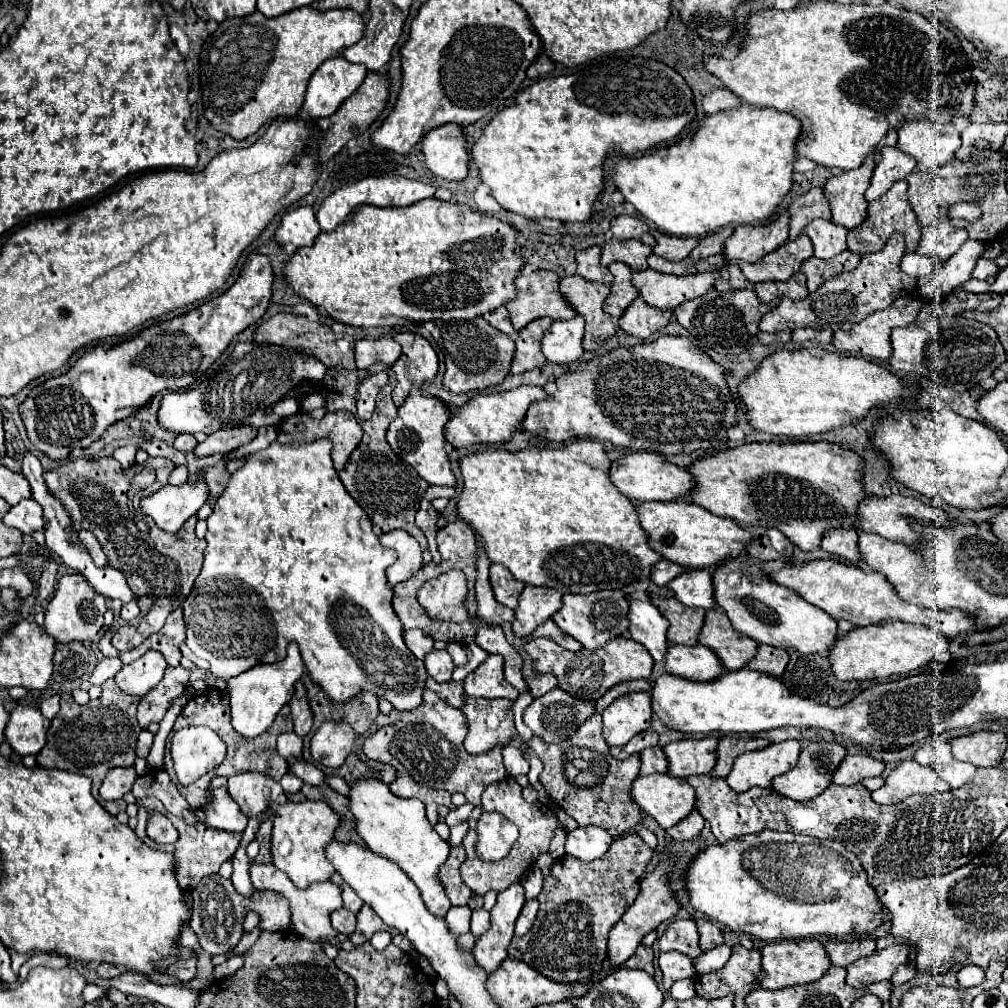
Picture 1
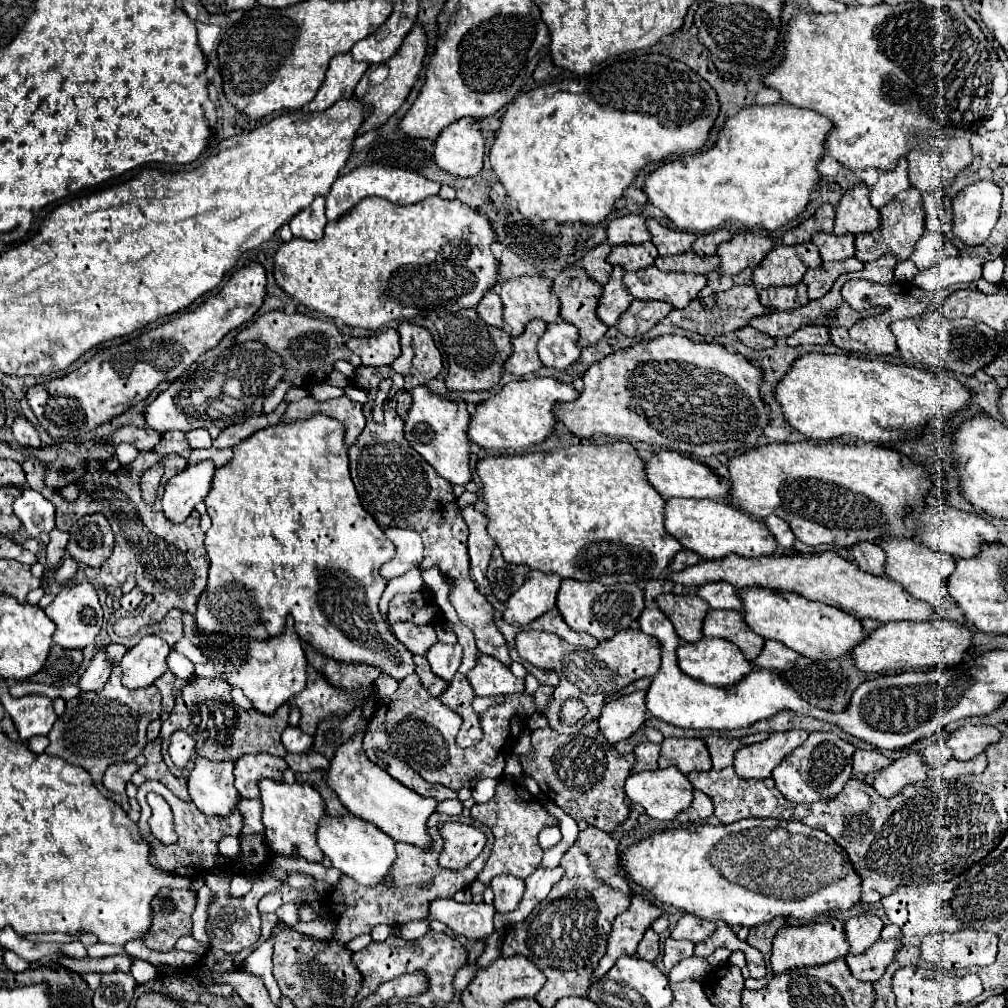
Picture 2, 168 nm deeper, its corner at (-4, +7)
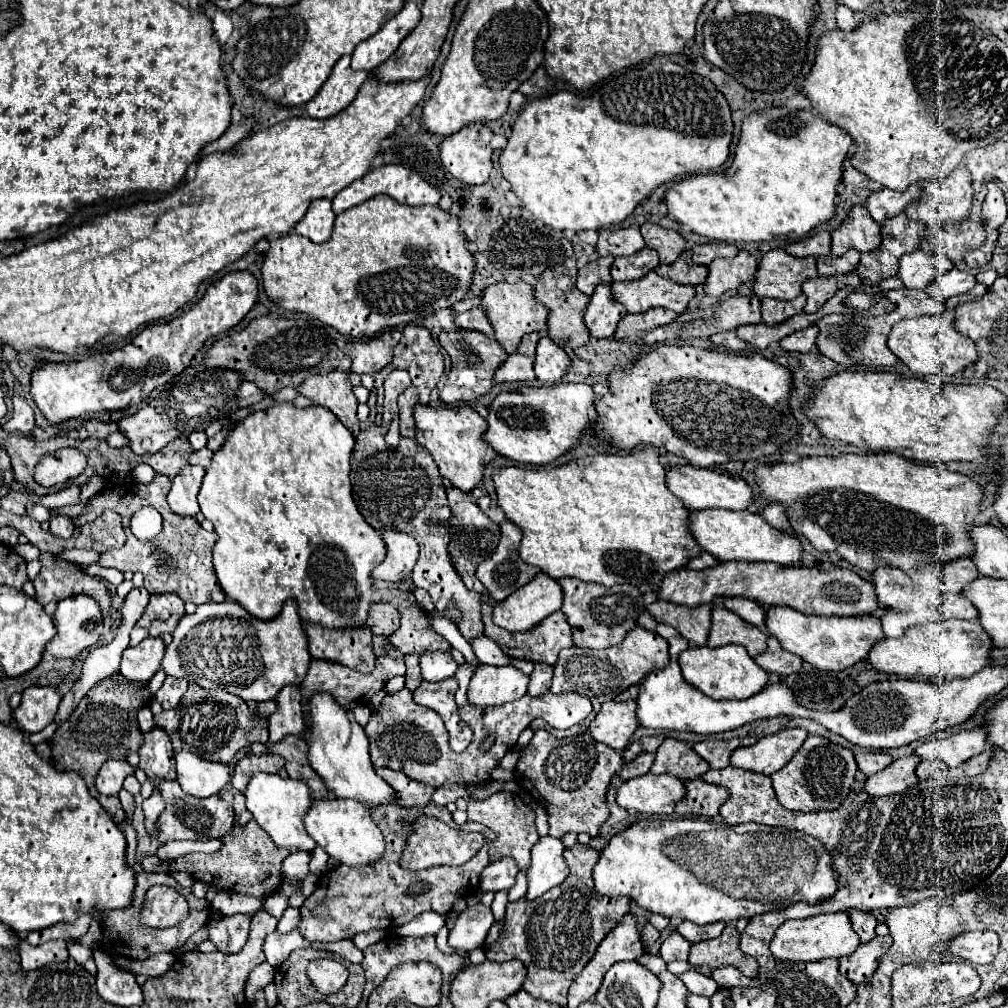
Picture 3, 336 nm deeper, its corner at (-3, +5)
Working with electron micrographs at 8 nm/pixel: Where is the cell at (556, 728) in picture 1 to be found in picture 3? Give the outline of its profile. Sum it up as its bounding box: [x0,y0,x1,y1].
[528,664,552,696]

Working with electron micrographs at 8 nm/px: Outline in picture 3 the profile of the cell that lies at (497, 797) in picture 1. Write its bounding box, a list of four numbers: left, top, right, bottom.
[468,792,538,870]

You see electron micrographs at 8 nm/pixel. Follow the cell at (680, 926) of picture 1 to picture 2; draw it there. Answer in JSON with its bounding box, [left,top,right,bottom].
[671,914,715,944]

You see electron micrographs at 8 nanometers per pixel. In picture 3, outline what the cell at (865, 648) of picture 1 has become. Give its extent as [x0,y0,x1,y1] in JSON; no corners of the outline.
[868,620,992,678]

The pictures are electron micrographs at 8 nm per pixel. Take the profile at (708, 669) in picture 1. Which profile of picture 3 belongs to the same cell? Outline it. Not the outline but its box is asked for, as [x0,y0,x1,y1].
[680,644,768,700]

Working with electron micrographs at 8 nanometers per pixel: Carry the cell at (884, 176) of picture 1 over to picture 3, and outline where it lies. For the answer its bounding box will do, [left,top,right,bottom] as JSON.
[866,184,920,224]

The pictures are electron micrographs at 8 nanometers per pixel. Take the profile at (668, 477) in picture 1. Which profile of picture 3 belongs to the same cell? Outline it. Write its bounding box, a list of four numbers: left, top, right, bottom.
[666,464,754,510]

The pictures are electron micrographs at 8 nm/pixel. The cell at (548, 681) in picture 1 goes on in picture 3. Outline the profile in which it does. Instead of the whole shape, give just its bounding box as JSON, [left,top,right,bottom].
[482,604,574,666]

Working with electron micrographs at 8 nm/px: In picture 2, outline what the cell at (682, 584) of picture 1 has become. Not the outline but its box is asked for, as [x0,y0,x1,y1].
[699,582,743,610]

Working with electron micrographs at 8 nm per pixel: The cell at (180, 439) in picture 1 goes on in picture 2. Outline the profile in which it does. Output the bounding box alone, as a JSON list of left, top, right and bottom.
[187,430,211,448]

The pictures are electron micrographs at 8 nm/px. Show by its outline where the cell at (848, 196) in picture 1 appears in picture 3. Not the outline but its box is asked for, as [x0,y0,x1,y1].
[832,206,880,256]

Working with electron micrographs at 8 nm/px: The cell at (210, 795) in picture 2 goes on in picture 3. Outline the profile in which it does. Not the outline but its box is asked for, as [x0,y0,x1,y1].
[176,752,230,798]

